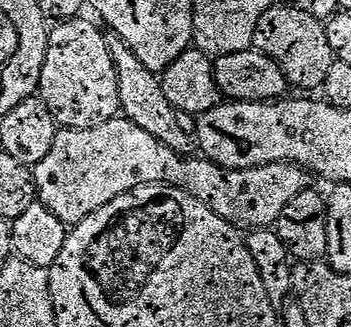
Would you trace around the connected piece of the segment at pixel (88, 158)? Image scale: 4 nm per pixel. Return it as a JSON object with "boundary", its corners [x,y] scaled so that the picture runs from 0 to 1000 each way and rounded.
{"boundary":[[[328,361],[285,385],[259,391],[182,391],[165,401],[148,434],[148,459],[114,498],[94,505],[97,566],[108,584],[108,612],[191,691],[225,685],[251,654],[308,630],[342,593],[365,593],[399,569],[425,563],[476,563],[493,575],[547,593],[581,630],[593,630],[624,661],[681,703],[758,703],[789,688],[798,654],[809,654],[809,630],[843,606],[843,593],[875,584],[886,572],[886,529],[849,502],[766,502],[738,514],[630,514],[601,489],[504,468],[467,446],[419,401],[399,394],[387,376],[356,361]]]}

